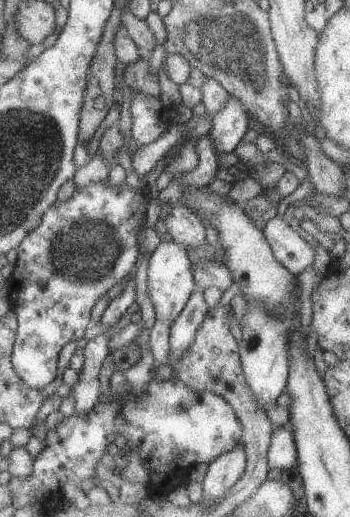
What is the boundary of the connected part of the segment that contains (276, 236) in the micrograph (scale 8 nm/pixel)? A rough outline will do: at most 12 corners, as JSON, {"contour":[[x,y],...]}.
{"contour":[[276,217],[266,234],[293,273],[316,262],[316,249],[290,218]]}

